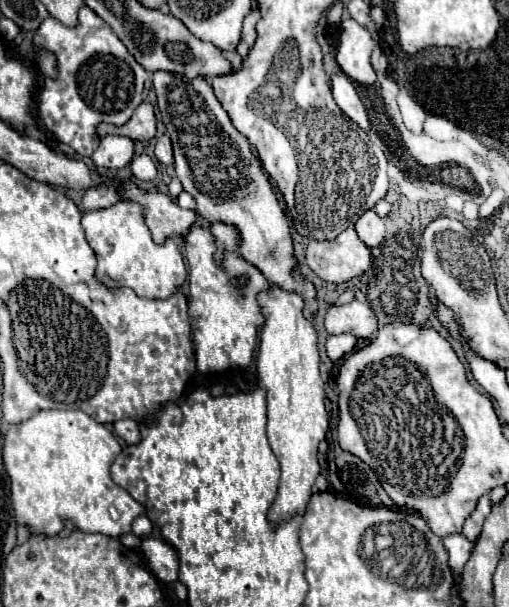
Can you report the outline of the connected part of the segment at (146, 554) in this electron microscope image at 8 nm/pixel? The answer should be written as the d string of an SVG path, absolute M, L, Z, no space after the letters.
M143 539L141 545L145 565L165 583L173 585L177 581L179 571L179 557L173 545L163 539Z

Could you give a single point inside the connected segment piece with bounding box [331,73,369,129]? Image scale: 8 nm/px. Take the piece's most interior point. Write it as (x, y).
(346, 97)

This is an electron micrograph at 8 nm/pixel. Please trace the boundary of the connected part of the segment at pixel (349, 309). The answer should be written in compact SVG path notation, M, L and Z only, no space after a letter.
M357 299L345 305L331 305L327 311L327 331L329 335L353 333L369 339L377 331L377 317L367 303Z

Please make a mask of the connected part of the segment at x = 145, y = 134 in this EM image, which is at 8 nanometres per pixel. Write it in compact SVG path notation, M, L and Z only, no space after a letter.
M143 101L133 111L131 119L121 127L101 123L97 127L97 135L99 135L99 139L103 139L105 135L123 135L123 137L129 137L131 141L151 141L155 137L155 111L153 111L153 105L149 101Z

